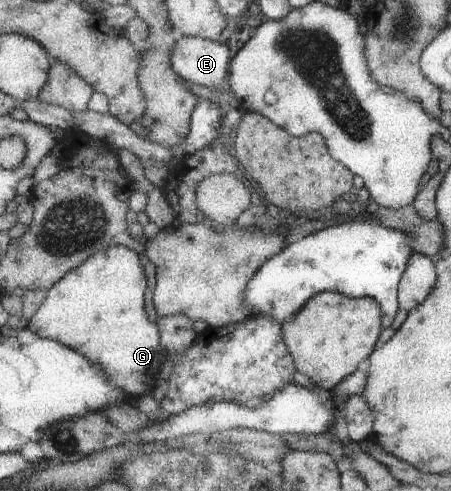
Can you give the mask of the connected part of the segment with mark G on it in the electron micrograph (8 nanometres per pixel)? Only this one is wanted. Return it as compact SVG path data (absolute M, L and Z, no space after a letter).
M112 246L99 251L47 292L48 299L32 317L32 321L27 322L28 328L40 337L71 347L88 357L94 365L100 365L100 369L104 369L104 373L108 375L108 381L119 386L128 399L151 394L158 387L160 371L168 354L160 343L159 325L148 317L145 300L147 274L136 252L124 246Z

